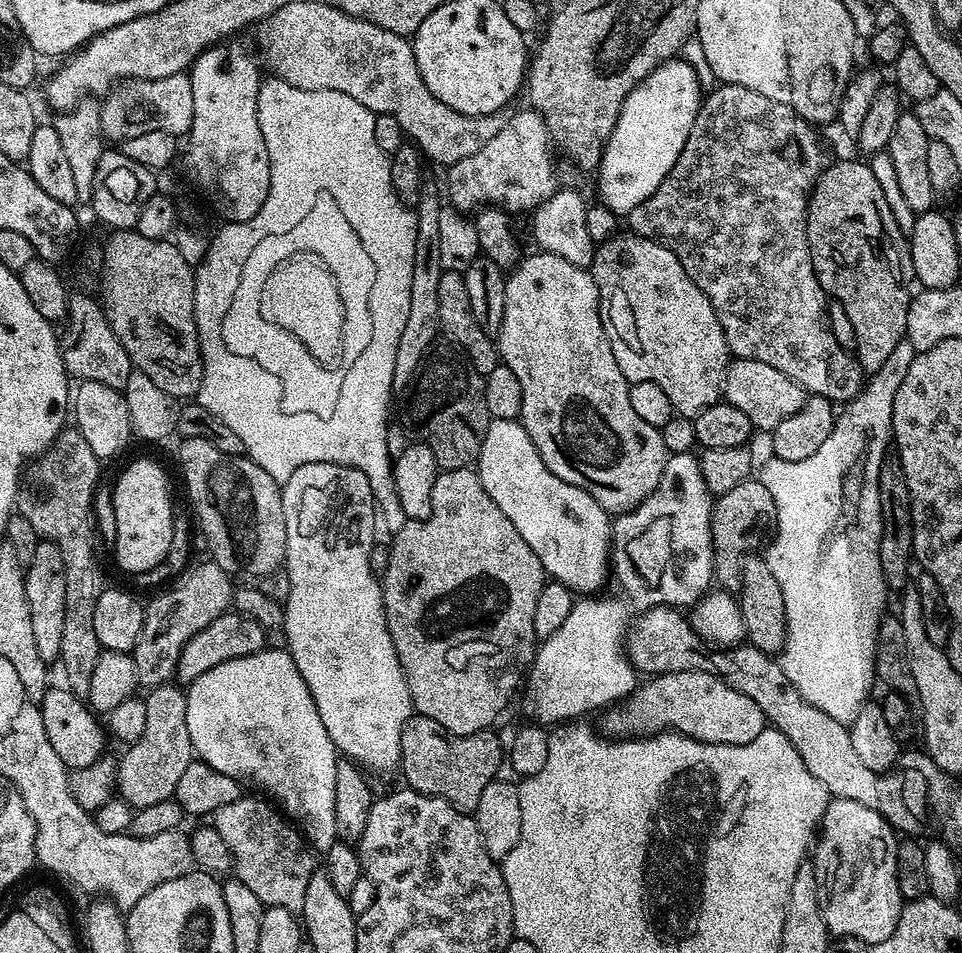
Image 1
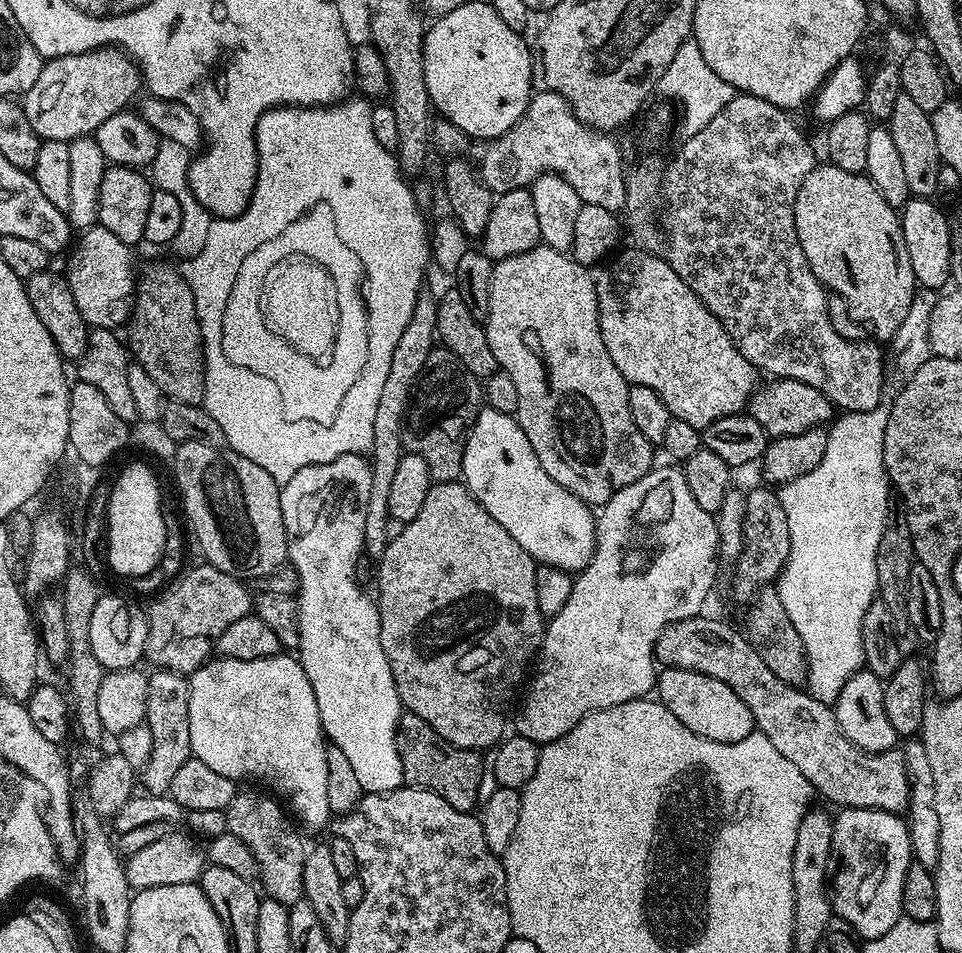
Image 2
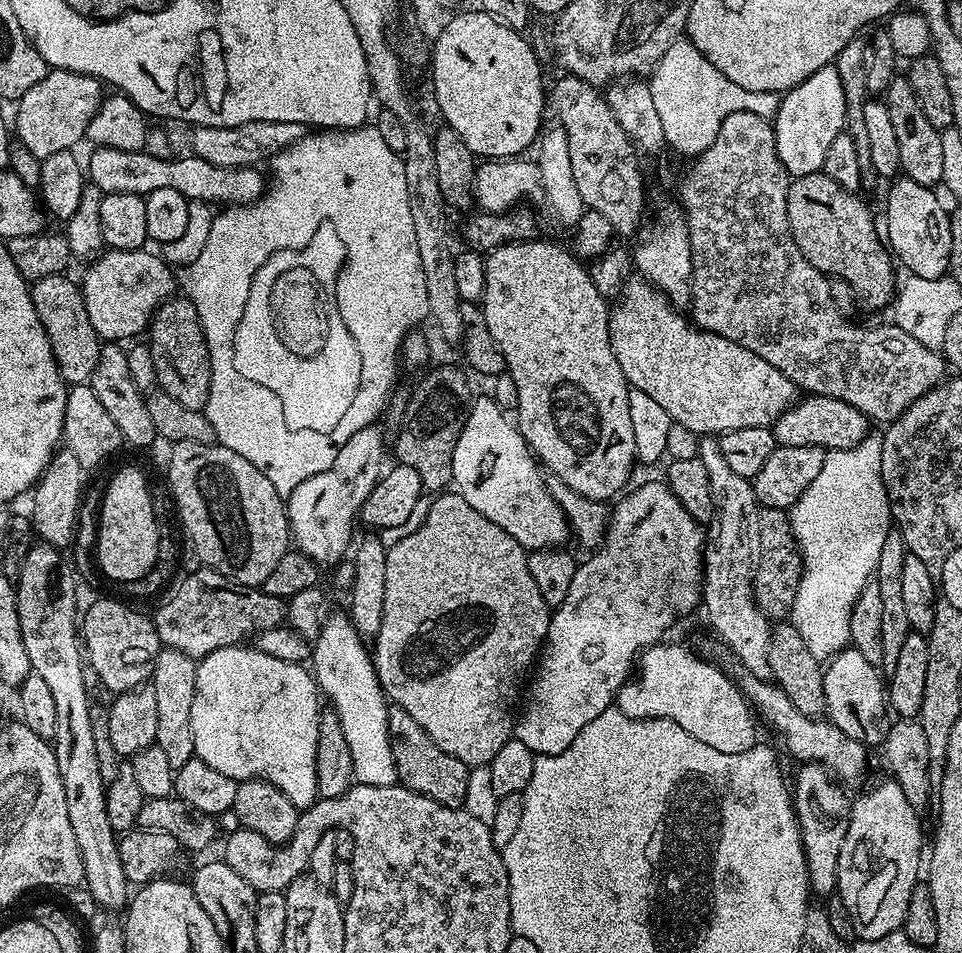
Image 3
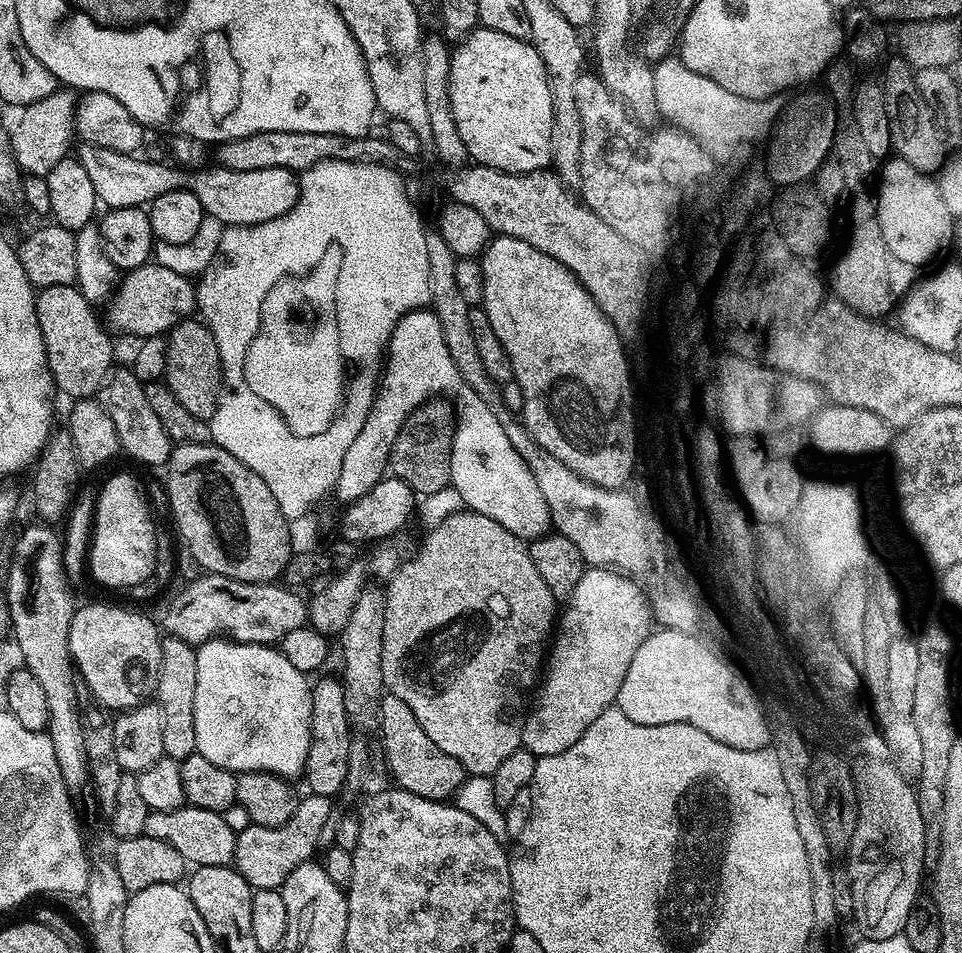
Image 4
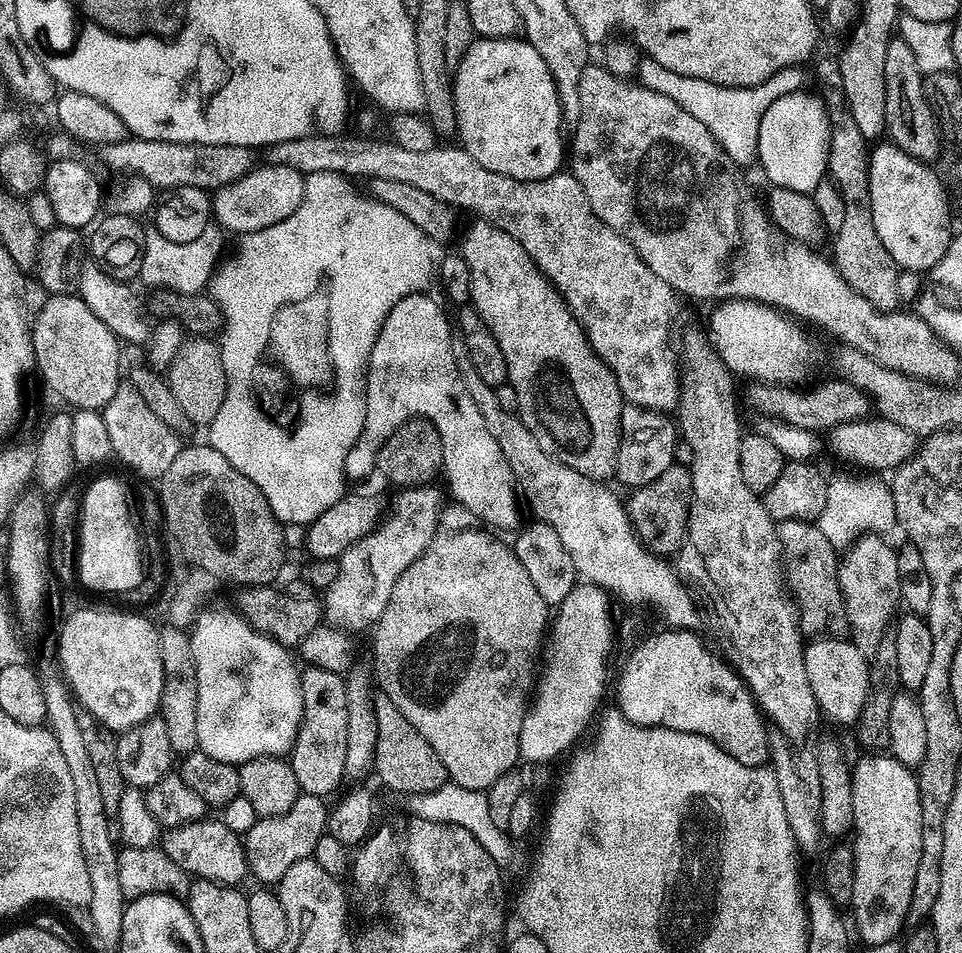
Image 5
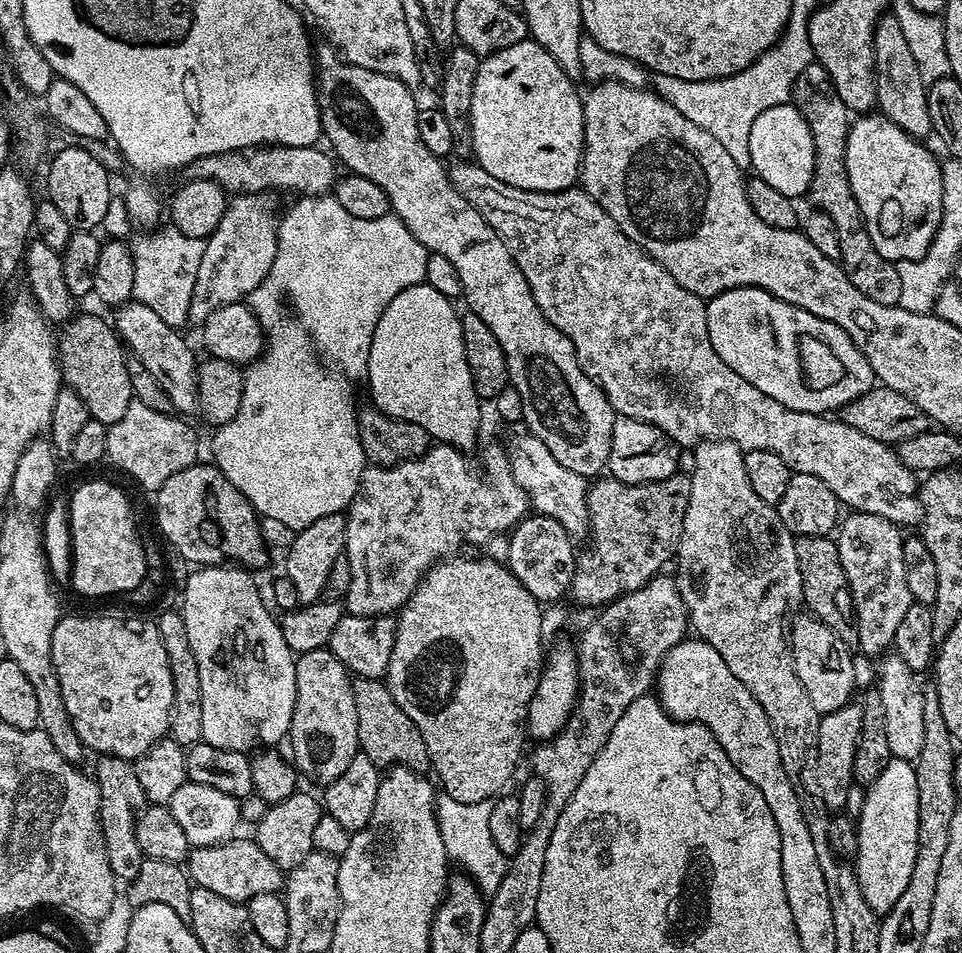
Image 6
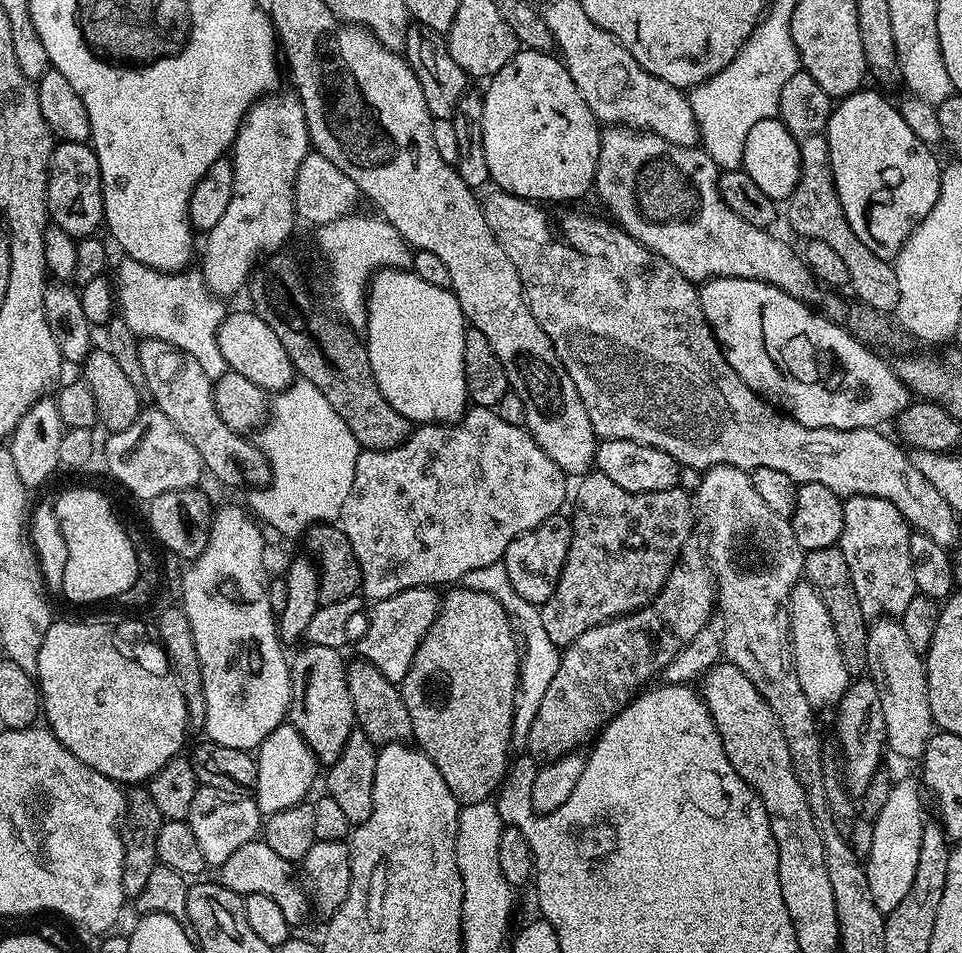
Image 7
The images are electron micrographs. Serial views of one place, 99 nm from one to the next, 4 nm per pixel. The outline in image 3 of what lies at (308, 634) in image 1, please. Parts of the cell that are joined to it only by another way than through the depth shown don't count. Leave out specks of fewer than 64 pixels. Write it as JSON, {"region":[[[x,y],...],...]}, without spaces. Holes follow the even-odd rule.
{"region":[[[368,424],[350,442],[338,450],[328,472],[306,478],[287,497],[288,527],[291,539],[299,551],[307,552],[312,561],[321,566],[335,566],[353,543],[352,527],[357,527],[360,507],[366,502],[370,490],[382,475],[380,459],[384,456],[384,436],[376,424]],[[348,614],[342,616],[329,615],[320,633],[310,648],[310,671],[314,683],[322,693],[323,699],[330,703],[331,711],[338,714],[338,722],[342,722],[342,734],[346,734],[346,746],[350,746],[350,758],[354,758],[354,780],[366,786],[390,786],[397,783],[394,754],[390,750],[388,737],[389,701],[384,694],[384,687],[376,677],[376,668],[372,665],[372,652],[364,649],[365,641],[352,624]]]}

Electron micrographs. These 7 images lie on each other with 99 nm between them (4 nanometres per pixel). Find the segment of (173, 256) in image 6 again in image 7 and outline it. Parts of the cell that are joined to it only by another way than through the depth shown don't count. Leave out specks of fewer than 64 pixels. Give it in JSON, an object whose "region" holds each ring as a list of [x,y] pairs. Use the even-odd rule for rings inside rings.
{"region":[[[137,260],[121,261],[116,268],[116,280],[114,276],[114,300],[126,326],[138,338],[170,342],[170,346],[190,354],[206,370],[206,378],[213,381],[222,378],[229,367],[222,358],[216,335],[226,315],[225,301],[209,292],[201,273],[196,270],[159,272]]]}

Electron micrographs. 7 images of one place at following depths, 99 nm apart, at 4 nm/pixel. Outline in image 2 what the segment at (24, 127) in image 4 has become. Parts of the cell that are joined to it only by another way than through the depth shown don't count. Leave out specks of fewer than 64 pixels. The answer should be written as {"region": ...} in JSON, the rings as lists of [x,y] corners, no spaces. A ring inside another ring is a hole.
{"region":[[[115,47],[96,48],[93,52],[53,56],[38,74],[38,82],[24,93],[22,103],[34,134],[41,141],[73,141],[91,137],[114,114],[125,111],[136,91],[141,91],[142,77],[135,60]]]}

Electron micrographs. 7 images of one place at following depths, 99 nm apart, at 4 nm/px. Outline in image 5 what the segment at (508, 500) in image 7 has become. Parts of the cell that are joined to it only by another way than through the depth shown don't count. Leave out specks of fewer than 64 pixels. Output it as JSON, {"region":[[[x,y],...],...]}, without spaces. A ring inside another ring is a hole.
{"region":[[[436,486],[401,487],[392,500],[392,513],[387,513],[371,532],[339,556],[338,578],[322,592],[322,616],[332,627],[357,634],[363,628],[371,629],[382,618],[402,570],[414,563],[438,535],[440,492],[432,487]]]}

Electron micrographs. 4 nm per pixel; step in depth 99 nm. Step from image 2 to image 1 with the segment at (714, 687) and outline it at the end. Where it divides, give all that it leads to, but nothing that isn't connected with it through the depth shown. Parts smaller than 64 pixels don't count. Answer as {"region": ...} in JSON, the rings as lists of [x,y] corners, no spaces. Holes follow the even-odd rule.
{"region":[[[675,672],[645,679],[623,701],[622,707],[621,712],[614,713],[608,720],[607,731],[616,738],[635,738],[671,730],[698,742],[742,746],[754,742],[766,727],[762,710],[758,710],[754,698],[738,694],[738,690],[726,686],[722,678],[705,672]]]}

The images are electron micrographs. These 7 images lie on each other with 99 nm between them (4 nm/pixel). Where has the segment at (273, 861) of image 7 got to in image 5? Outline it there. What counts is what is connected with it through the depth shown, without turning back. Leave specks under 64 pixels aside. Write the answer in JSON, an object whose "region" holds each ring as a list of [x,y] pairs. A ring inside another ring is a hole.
{"region":[[[205,818],[193,824],[184,824],[181,828],[171,829],[163,837],[162,847],[164,853],[174,858],[174,862],[178,862],[178,866],[182,866],[182,870],[186,870],[192,878],[240,886],[243,885],[244,875],[247,877],[250,872],[243,839],[236,835],[234,830],[228,829],[220,818]]]}

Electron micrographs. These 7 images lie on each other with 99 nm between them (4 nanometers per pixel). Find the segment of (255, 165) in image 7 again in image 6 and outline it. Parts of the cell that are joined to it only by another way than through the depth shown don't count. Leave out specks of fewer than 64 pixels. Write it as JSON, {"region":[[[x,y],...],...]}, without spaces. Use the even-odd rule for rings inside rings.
{"region":[[[239,193],[229,199],[221,222],[206,240],[188,311],[189,327],[200,328],[218,307],[243,301],[268,276],[276,257],[276,213],[267,195]]]}

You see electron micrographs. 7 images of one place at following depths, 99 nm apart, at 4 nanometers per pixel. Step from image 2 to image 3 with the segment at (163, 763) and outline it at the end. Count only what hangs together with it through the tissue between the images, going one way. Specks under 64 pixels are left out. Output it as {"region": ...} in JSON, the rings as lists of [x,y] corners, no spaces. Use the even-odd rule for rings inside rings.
{"region":[[[161,647],[154,660],[154,670],[150,687],[154,690],[154,698],[158,702],[158,734],[155,747],[161,748],[166,754],[173,770],[186,766],[196,755],[194,750],[194,730],[190,726],[190,706],[194,706],[194,690],[196,689],[197,661],[191,656],[182,654],[182,650]]]}

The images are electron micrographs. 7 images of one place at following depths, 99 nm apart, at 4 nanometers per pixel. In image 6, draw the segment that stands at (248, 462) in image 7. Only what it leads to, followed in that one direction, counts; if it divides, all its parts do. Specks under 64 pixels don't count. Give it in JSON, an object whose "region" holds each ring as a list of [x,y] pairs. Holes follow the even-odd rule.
{"region":[[[129,302],[121,304],[115,309],[116,320],[114,319],[114,331],[121,341],[126,345],[127,351],[138,358],[138,362],[142,362],[142,366],[146,366],[146,370],[150,370],[150,374],[154,378],[154,382],[158,382],[158,386],[162,386],[162,390],[166,390],[166,398],[170,398],[173,409],[180,414],[188,414],[184,412],[195,413],[198,408],[196,399],[196,369],[198,367],[198,356],[192,353],[192,348],[186,341],[180,337],[181,333],[177,329],[172,328],[166,322],[162,322],[162,318],[158,318],[158,314],[154,314],[154,310],[150,310],[150,306]]]}

